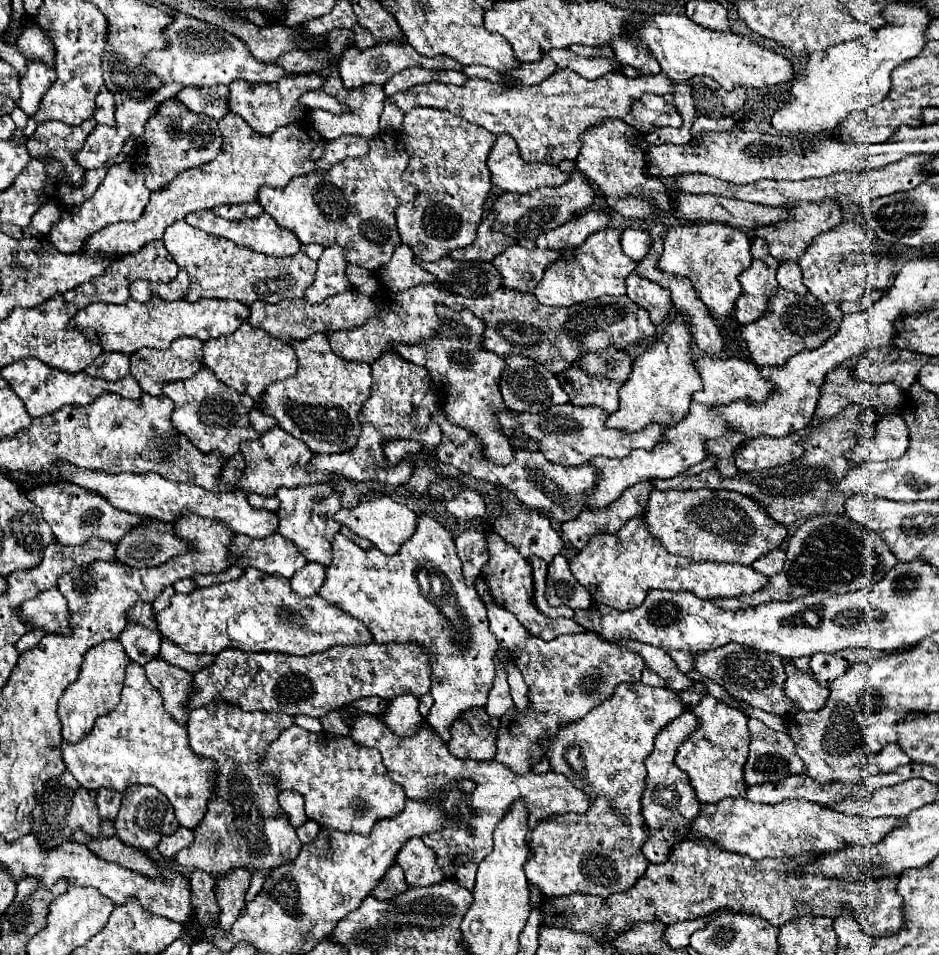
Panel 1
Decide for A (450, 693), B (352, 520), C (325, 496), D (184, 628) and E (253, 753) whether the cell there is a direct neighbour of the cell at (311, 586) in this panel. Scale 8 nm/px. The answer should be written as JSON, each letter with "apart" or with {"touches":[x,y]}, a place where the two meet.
{"A":{"touches":[323,580]},"B":"apart","C":{"touches":[316,562]},"D":{"touches":[299,594]},"E":"apart"}

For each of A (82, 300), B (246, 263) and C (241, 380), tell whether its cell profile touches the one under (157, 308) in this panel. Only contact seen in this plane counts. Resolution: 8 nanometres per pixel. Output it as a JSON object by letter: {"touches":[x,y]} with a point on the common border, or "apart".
{"A":{"touches":[103,302]},"B":{"touches":[217,298]},"C":{"touches":[226,334]}}

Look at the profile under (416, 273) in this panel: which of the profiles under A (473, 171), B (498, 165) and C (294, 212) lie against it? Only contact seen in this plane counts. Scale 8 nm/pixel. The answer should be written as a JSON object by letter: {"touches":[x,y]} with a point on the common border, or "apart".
{"A":{"touches":[411,250]},"B":"apart","C":{"touches":[390,258]}}

